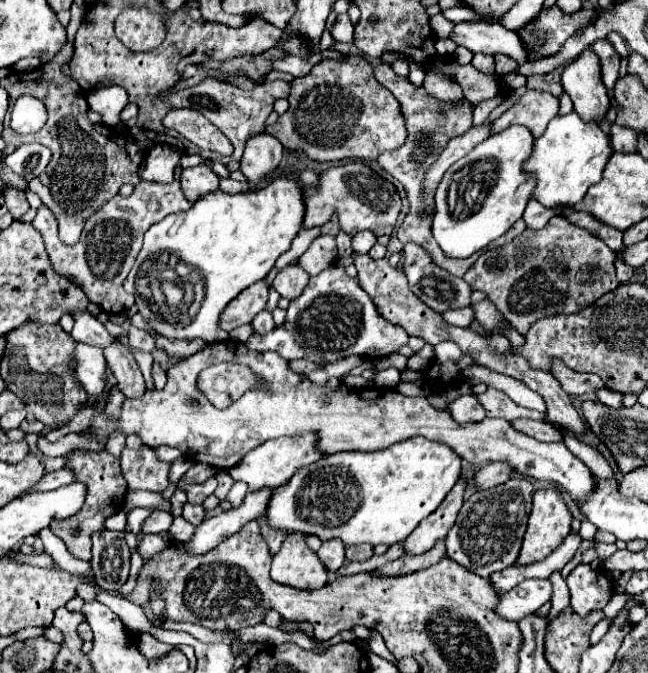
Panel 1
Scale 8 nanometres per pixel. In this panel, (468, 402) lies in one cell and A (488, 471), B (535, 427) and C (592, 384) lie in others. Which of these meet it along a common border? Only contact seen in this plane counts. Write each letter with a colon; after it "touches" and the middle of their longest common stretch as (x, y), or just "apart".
A: apart
B: apart
C: apart

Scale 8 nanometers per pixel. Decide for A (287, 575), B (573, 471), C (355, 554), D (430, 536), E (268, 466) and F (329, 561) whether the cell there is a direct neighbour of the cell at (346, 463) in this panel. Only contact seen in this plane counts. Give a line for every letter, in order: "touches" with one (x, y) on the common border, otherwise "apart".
A: touches (298, 532)
B: touches (399, 442)
C: touches (360, 544)
D: touches (434, 509)
E: touches (297, 470)
F: touches (335, 537)

